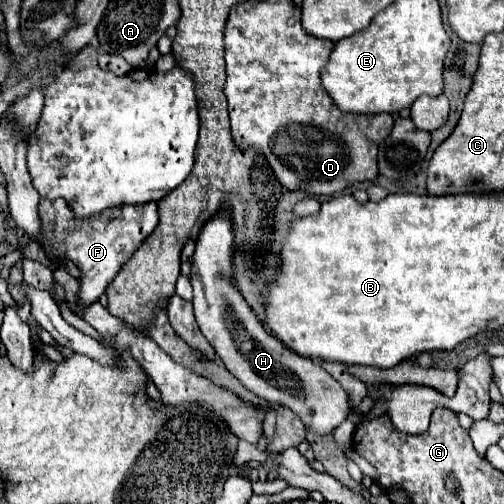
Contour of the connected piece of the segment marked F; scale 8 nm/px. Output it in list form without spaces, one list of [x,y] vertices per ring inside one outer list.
[[[41,200],[39,206],[39,218],[43,224],[45,244],[61,244],[61,252],[55,252],[55,256],[63,254],[65,258],[71,258],[81,276],[79,280],[79,296],[77,306],[87,308],[93,302],[99,300],[99,296],[105,292],[107,284],[113,280],[113,276],[119,272],[121,264],[131,256],[131,252],[137,250],[137,246],[149,236],[149,232],[157,226],[157,204],[121,204],[115,208],[103,210],[99,216],[87,218],[87,220],[75,220],[71,216],[71,210],[63,200]]]

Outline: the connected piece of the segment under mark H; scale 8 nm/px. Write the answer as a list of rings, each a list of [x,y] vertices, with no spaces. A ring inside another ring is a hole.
[[[223,202],[217,216],[207,220],[195,240],[197,248],[191,262],[193,308],[197,324],[211,340],[215,354],[223,360],[227,370],[259,398],[293,410],[305,428],[319,436],[333,434],[353,410],[353,400],[343,386],[313,360],[307,360],[287,350],[275,336],[271,336],[257,320],[255,312],[233,282],[233,208]],[[293,380],[301,382],[301,390],[293,390]]]

